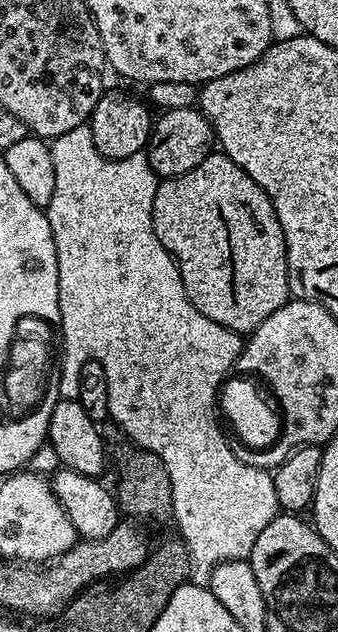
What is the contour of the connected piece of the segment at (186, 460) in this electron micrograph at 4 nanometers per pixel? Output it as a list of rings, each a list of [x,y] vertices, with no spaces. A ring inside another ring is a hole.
[[[79,124],[74,130],[66,130],[66,134],[57,136],[51,141],[50,147],[54,158],[54,198],[50,198],[46,211],[58,254],[58,310],[60,311],[63,363],[79,366],[85,364],[87,360],[93,360],[102,366],[102,370],[106,370],[106,394],[111,423],[119,428],[121,433],[136,447],[153,452],[166,466],[166,474],[170,474],[172,483],[171,515],[176,516],[176,524],[180,527],[179,539],[183,540],[185,546],[188,547],[191,583],[207,585],[208,579],[212,576],[212,569],[217,568],[222,562],[248,560],[254,550],[254,542],[258,542],[258,534],[262,534],[262,530],[266,530],[266,526],[270,526],[270,522],[281,511],[278,494],[274,494],[272,472],[269,469],[250,466],[242,462],[237,449],[230,443],[218,419],[218,393],[224,381],[236,368],[236,359],[240,357],[242,347],[241,333],[231,332],[226,326],[218,326],[218,322],[210,322],[210,318],[206,318],[206,314],[202,314],[190,302],[182,286],[180,268],[176,265],[176,260],[166,250],[166,246],[158,242],[158,234],[154,234],[152,199],[156,193],[158,177],[149,166],[144,152],[130,154],[130,158],[121,160],[106,158],[98,154],[87,124]]]

